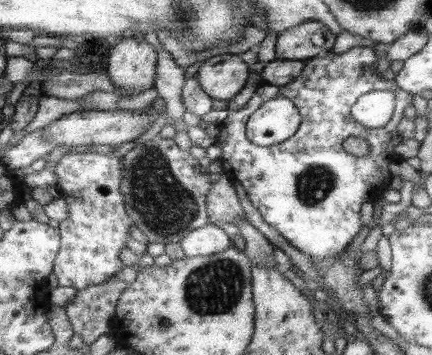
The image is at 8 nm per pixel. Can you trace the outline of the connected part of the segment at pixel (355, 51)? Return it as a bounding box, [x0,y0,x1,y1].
[216,46,414,264]

